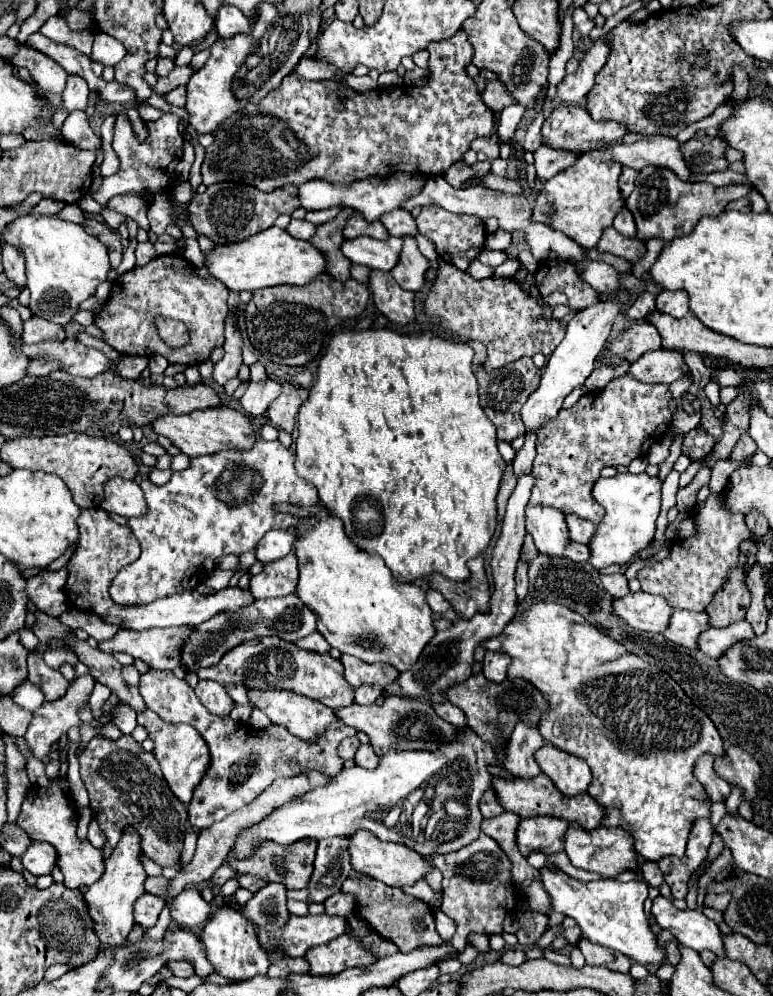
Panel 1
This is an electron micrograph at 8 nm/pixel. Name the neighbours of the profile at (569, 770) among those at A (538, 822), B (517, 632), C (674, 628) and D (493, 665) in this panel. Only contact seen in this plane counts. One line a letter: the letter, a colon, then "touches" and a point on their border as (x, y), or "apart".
A: apart
B: touches (576, 757)
C: apart
D: apart

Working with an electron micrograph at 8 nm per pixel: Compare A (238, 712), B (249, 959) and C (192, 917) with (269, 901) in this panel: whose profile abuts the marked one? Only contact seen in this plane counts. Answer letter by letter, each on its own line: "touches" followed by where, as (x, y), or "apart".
A: apart
B: touches (248, 918)
C: apart

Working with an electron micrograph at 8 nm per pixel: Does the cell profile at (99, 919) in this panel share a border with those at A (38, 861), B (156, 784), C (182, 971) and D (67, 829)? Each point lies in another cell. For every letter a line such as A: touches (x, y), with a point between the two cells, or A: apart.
A: apart
B: touches (120, 840)
C: apart
D: touches (98, 878)

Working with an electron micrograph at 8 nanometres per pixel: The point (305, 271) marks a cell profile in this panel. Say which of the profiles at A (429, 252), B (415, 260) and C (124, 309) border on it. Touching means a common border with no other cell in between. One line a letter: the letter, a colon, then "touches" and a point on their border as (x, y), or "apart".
A: apart
B: apart
C: touches (221, 282)

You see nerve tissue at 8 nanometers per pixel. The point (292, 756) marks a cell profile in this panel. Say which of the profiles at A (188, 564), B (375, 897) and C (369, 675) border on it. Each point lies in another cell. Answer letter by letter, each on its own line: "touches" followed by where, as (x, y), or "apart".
A: apart
B: apart
C: apart

